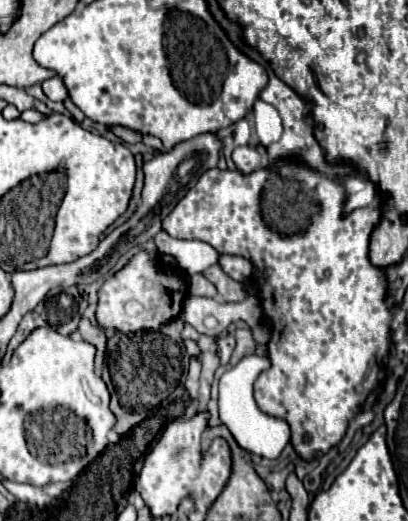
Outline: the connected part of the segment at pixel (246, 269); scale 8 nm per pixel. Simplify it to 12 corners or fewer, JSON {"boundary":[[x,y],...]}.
{"boundary":[[222,254],[218,264],[230,278],[246,282],[252,264],[240,256]]}

